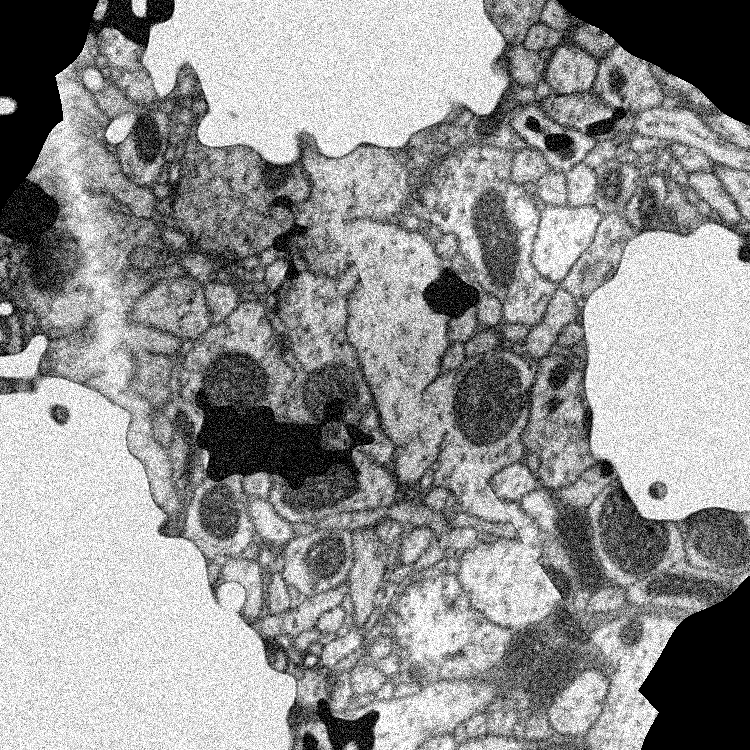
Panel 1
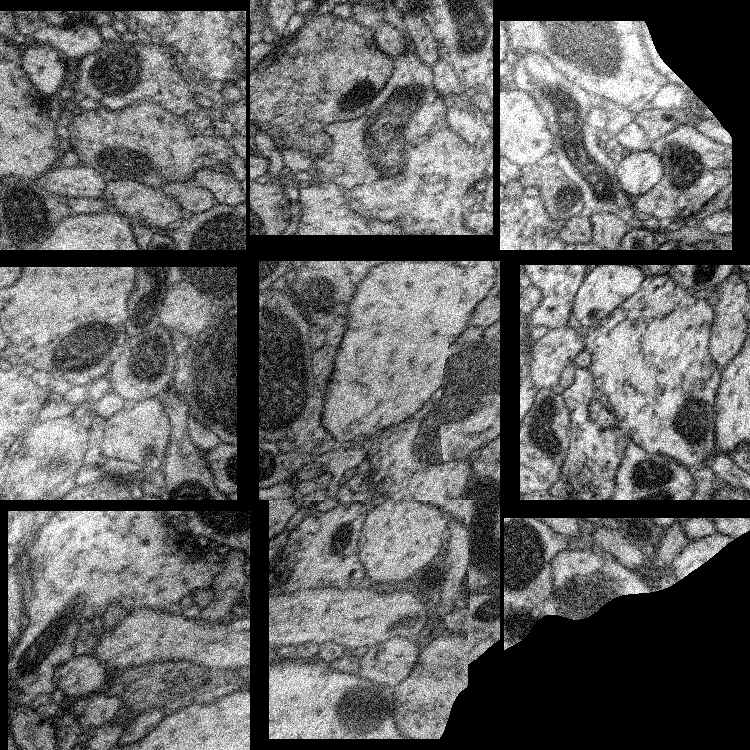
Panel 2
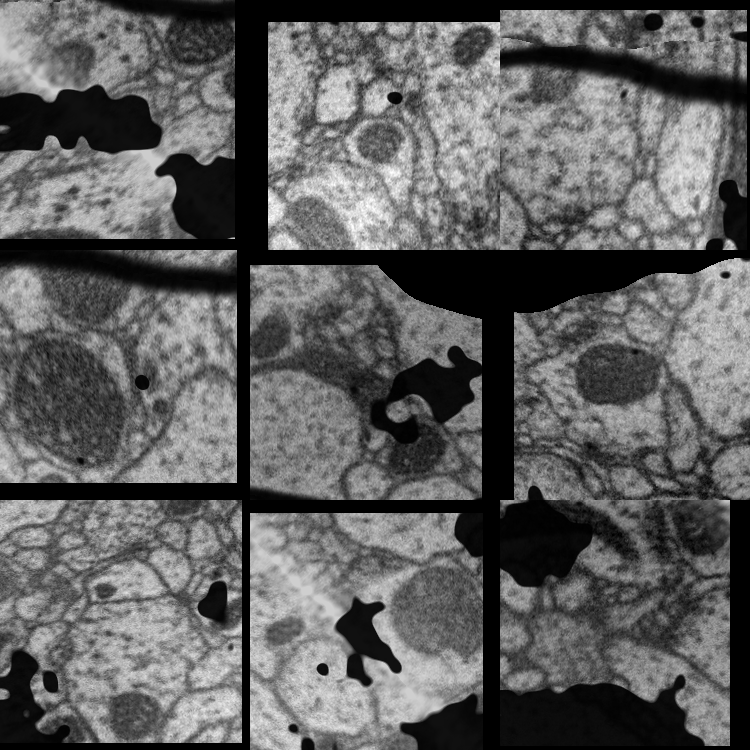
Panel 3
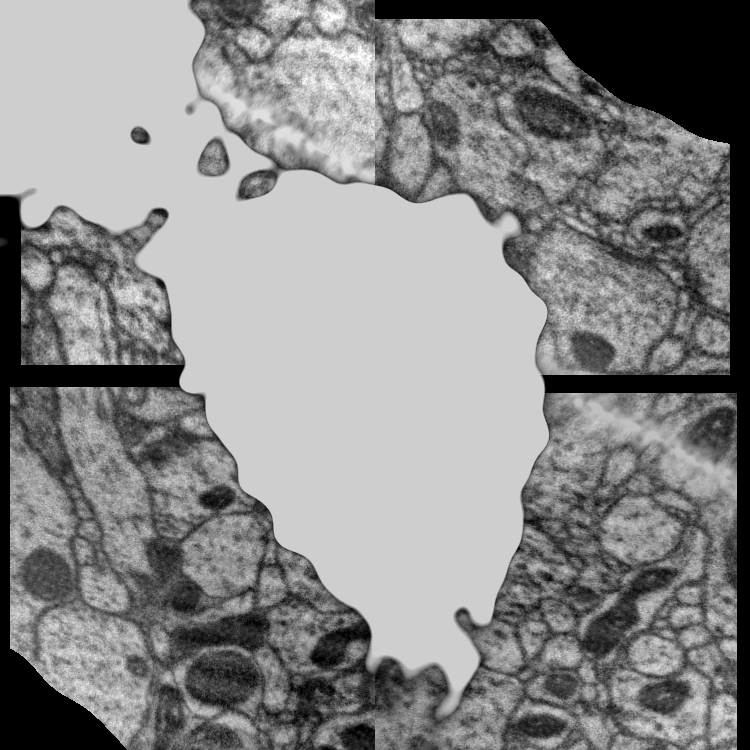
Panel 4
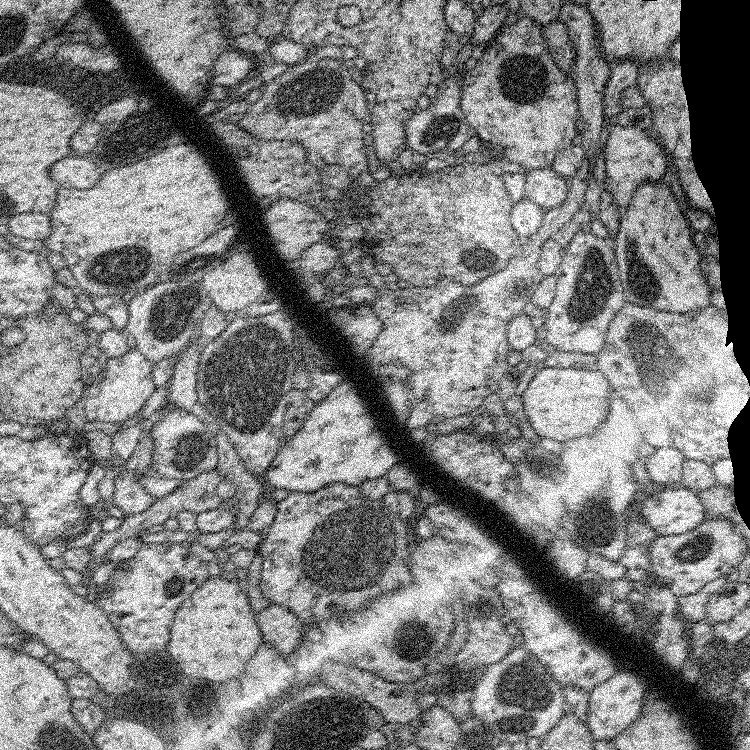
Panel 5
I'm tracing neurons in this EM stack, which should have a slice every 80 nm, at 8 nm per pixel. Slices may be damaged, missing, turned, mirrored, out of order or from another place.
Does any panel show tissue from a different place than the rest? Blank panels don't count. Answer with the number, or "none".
none

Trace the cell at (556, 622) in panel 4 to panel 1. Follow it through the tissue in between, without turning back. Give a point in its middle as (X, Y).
(530, 165)

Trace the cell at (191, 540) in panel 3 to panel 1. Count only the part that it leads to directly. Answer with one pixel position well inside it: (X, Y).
(583, 183)

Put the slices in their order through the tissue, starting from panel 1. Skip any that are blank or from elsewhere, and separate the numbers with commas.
1, 5, 4, 2, 3

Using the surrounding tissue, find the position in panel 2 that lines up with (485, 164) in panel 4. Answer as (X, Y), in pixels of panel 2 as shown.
(161, 142)

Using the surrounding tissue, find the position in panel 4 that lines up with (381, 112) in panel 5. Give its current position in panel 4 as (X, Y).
(614, 178)

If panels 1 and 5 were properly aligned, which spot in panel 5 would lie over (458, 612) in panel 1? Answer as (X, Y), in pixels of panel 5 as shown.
(172, 595)

